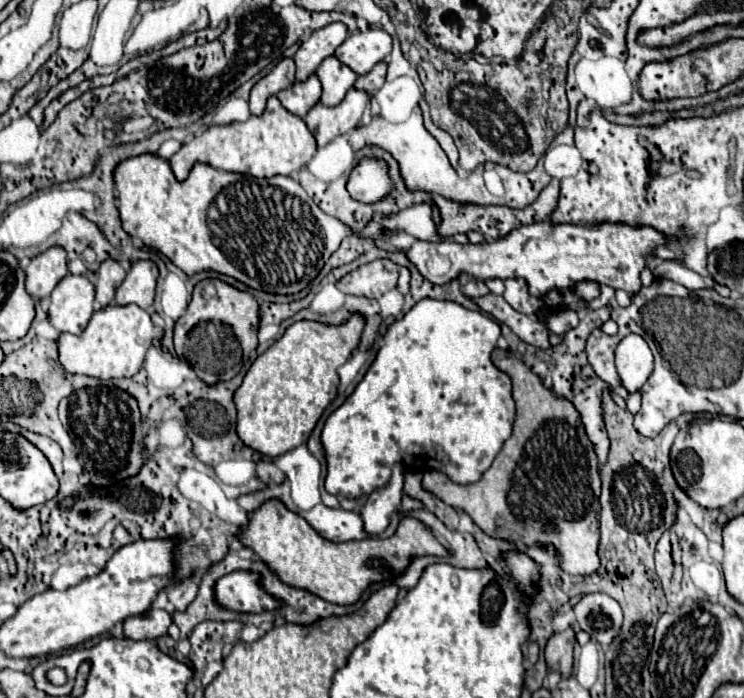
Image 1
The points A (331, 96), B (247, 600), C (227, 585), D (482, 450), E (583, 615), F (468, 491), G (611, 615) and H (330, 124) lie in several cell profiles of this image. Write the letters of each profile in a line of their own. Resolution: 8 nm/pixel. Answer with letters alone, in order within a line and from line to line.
A
B C
D
E G
F
H

